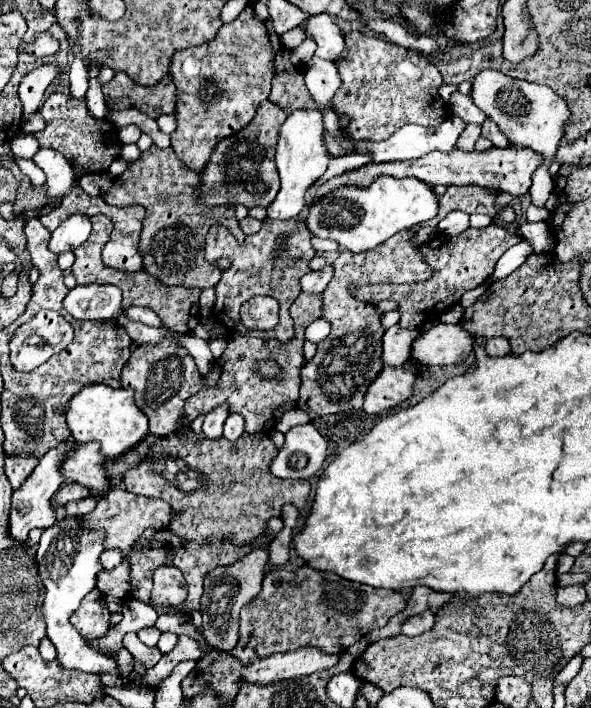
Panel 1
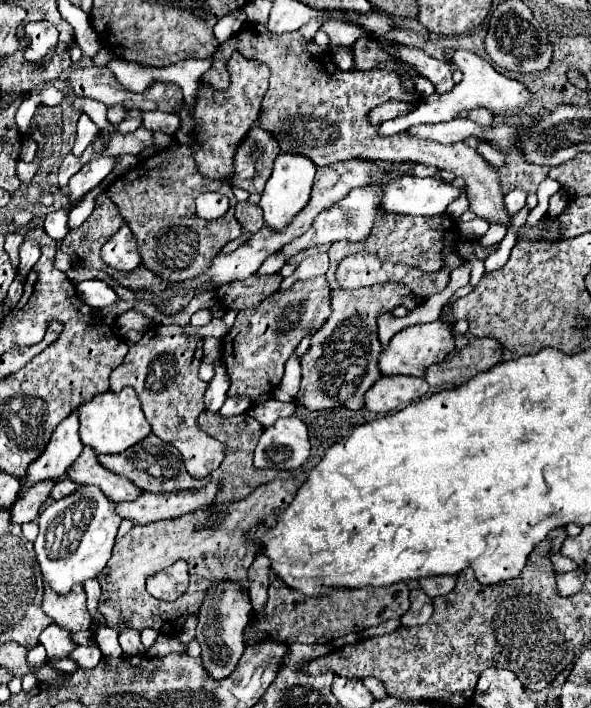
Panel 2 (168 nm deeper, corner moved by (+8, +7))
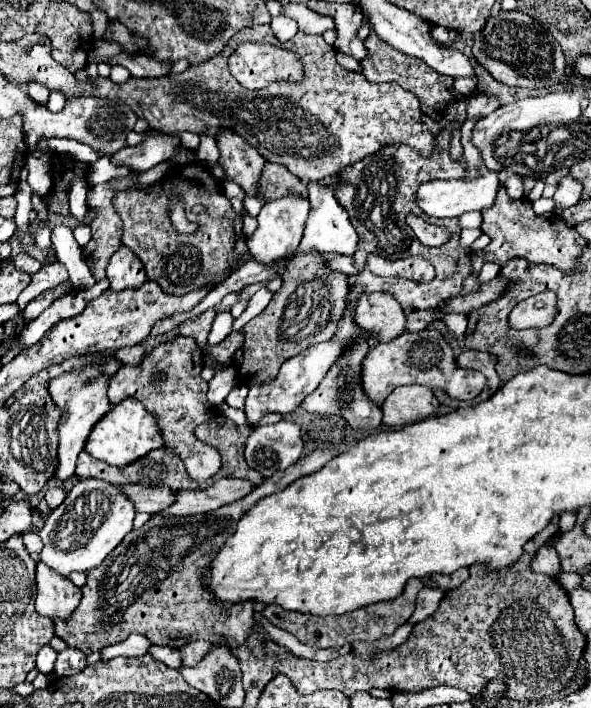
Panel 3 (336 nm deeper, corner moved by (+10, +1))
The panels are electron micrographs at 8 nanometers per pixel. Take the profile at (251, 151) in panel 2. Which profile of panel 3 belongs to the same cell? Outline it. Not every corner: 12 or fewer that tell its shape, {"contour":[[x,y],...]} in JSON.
{"contour":[[265,163],[257,181],[263,199],[289,189],[307,195],[305,183],[285,165]]}

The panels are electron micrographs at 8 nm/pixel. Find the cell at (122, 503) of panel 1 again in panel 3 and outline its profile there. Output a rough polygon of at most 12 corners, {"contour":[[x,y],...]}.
{"contour":[[219,479],[207,489],[177,491],[159,515],[197,515],[253,491],[245,479]]}

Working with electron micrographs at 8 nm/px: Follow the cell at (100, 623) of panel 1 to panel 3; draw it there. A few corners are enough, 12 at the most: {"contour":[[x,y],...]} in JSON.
{"contour":[[37,563],[35,609],[53,621],[69,619],[81,589]]}

